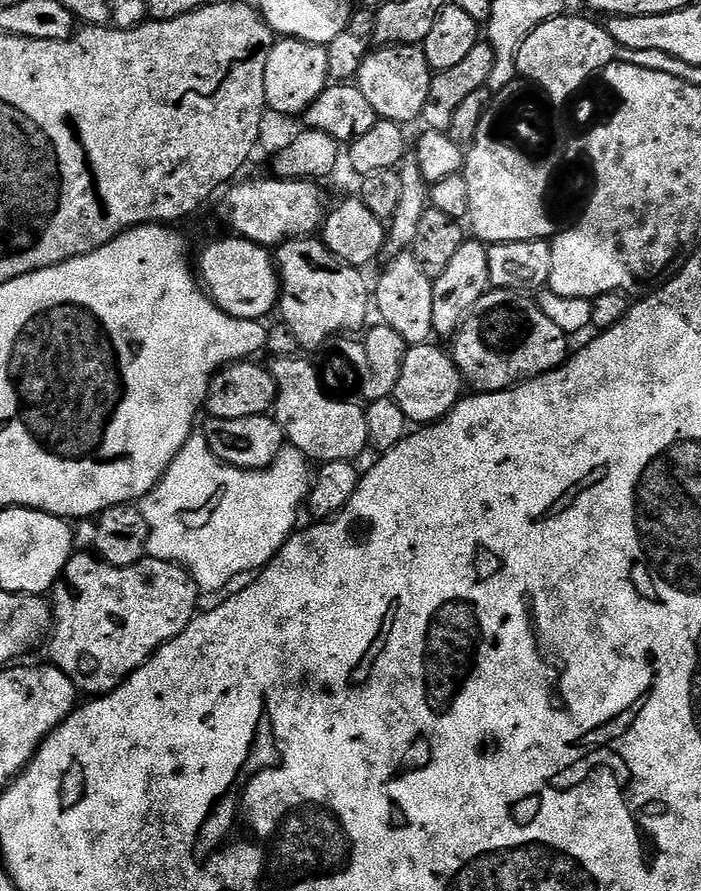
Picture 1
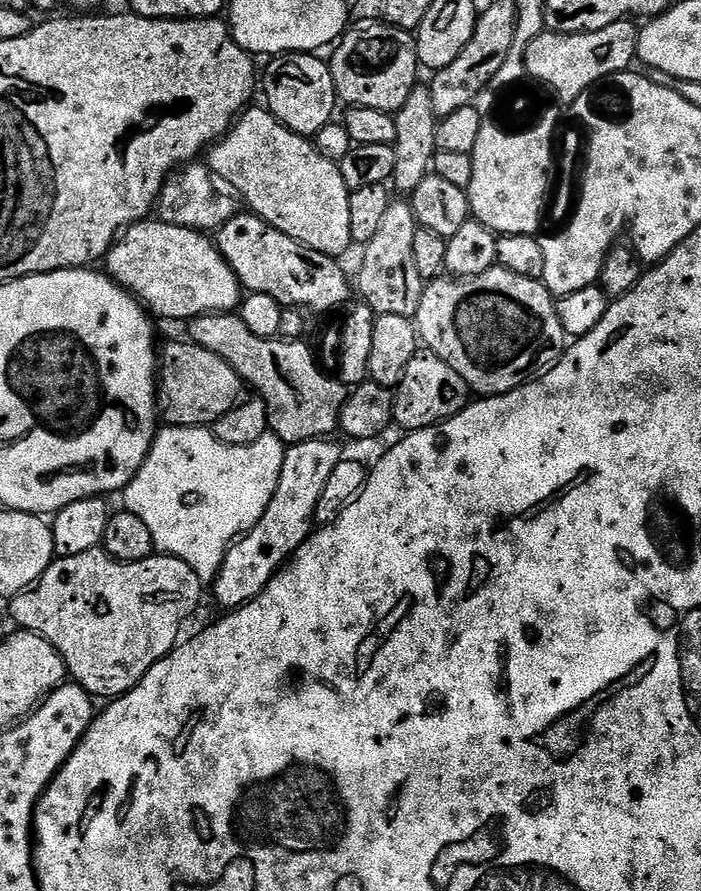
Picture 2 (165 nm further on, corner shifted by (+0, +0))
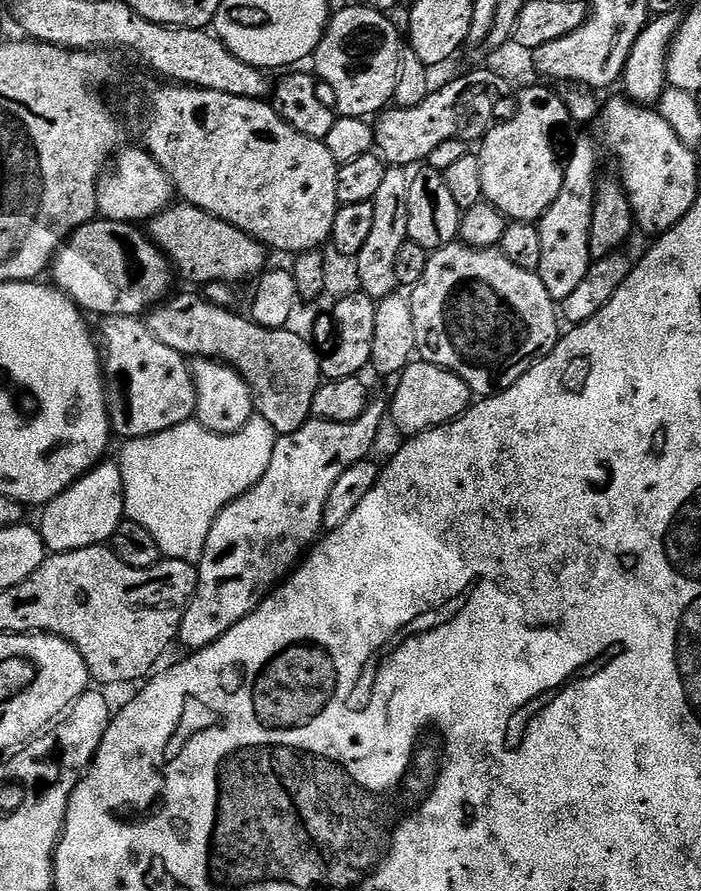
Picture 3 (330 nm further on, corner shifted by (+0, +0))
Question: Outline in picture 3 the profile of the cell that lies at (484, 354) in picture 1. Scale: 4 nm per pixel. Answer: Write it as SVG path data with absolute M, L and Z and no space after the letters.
M453 242L435 249L426 262L422 282L411 289L410 299L419 359L439 368L449 368L454 375L463 378L468 389L480 398L494 396L514 386L522 374L529 372L542 358L546 358L546 354L550 354L550 350L554 350L562 335L557 301L550 298L539 275L522 270L522 266L514 266L514 262L496 248L471 248L463 242Z

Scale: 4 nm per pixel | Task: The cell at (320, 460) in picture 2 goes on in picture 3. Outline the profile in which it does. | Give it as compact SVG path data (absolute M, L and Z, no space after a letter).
M372 402L357 420L349 424L312 418L298 430L277 439L266 474L258 478L249 492L226 505L222 514L218 514L214 526L210 526L210 538L206 538L204 553L198 565L196 592L180 623L178 640L181 645L184 643L188 650L195 650L210 646L222 638L230 626L250 615L265 596L277 587L278 582L283 581L299 565L305 553L322 535L326 498L330 498L334 482L338 482L342 470L350 470L354 462L369 459L371 452L368 451L376 444L376 435L380 432L383 420L385 423L385 405L383 408Z

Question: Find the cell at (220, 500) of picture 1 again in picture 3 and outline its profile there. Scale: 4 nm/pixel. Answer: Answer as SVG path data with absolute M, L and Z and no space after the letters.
M259 414L253 415L252 421L242 426L240 432L229 436L220 436L206 430L195 419L190 419L182 426L162 430L153 436L137 440L125 439L124 449L118 458L124 483L125 517L150 530L150 535L158 542L161 557L199 565L206 538L210 538L210 526L214 526L218 514L222 514L226 505L249 492L258 478L266 474L277 439L274 426L270 426L270 422L266 422Z

